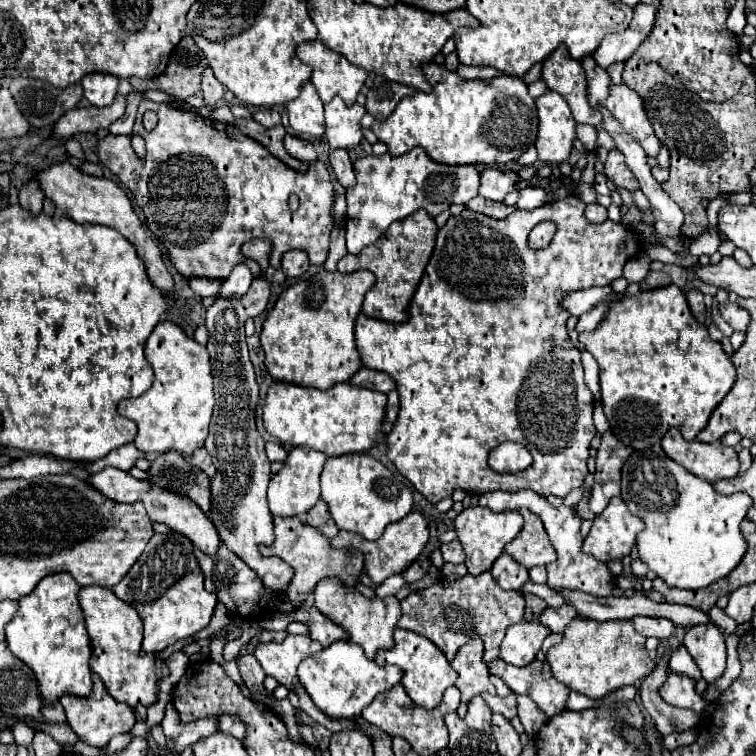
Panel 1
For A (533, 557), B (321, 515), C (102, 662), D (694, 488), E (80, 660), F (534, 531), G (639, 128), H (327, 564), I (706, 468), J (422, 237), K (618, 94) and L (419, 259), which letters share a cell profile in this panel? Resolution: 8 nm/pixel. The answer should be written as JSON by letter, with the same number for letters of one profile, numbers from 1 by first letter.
{"A":1,"B":2,"C":3,"D":4,"E":5,"F":1,"G":6,"H":7,"I":8,"J":9,"K":6,"L":9}

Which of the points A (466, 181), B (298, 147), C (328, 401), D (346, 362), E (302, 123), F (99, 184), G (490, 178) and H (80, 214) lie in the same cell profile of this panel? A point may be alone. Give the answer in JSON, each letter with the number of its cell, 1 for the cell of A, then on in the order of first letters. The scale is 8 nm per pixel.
{"A":1,"B":2,"C":3,"D":4,"E":5,"F":6,"G":7,"H":6}

